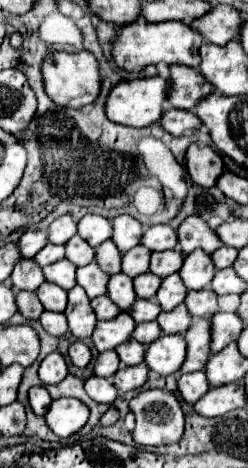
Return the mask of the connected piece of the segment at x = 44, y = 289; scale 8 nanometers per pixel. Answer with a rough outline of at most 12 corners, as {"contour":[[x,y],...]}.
{"contour":[[44,282],[36,296],[50,312],[64,312],[66,290]]}

